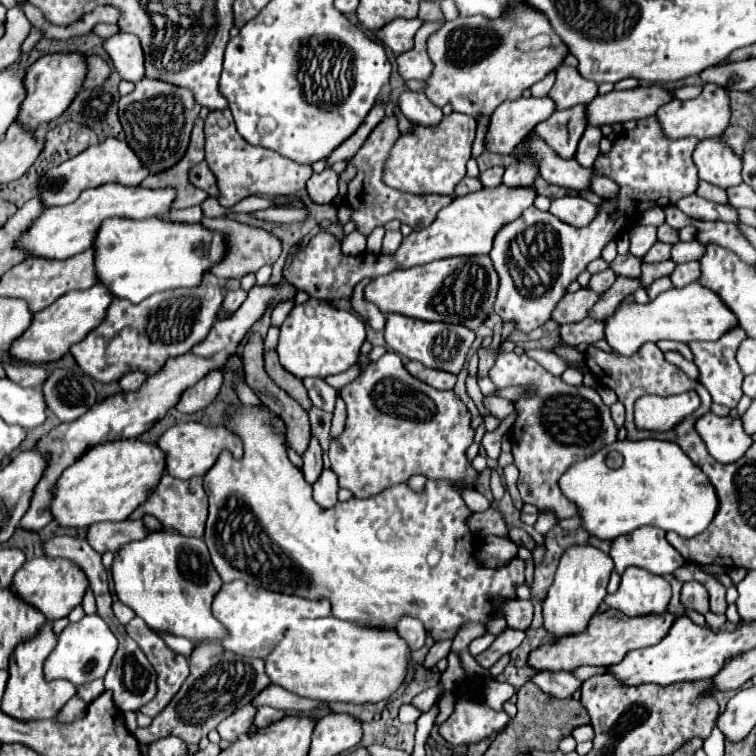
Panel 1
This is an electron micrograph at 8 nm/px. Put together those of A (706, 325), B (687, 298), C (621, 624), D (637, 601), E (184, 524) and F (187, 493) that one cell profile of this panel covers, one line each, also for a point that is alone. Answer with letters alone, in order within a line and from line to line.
A B
C
D
E F

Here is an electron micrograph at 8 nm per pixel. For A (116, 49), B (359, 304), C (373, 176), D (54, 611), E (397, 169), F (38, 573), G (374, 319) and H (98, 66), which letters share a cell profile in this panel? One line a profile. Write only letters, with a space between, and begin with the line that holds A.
A
B G
C
D F
E
H

